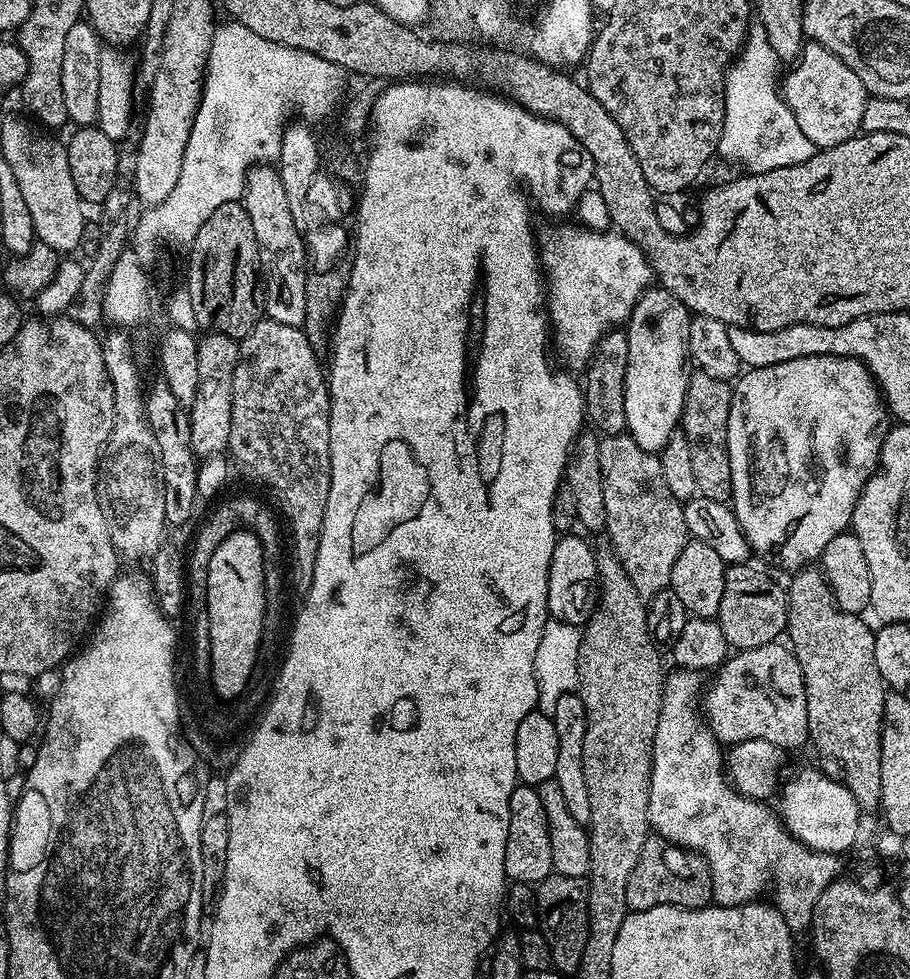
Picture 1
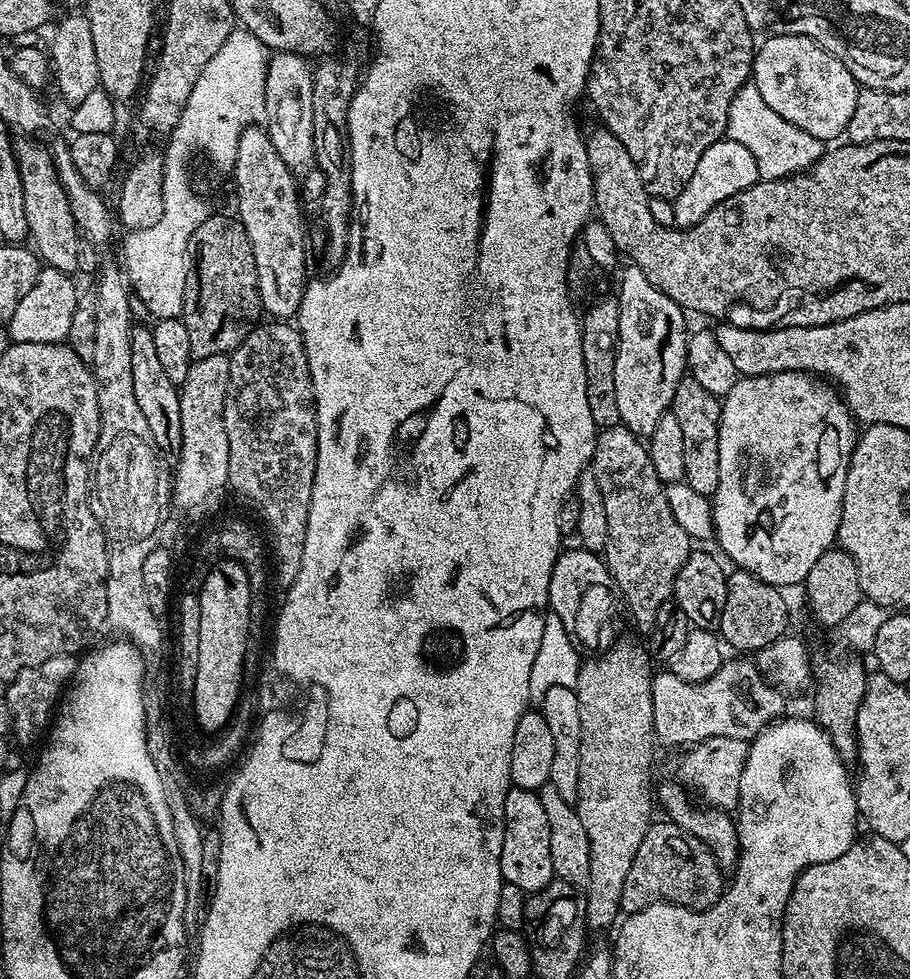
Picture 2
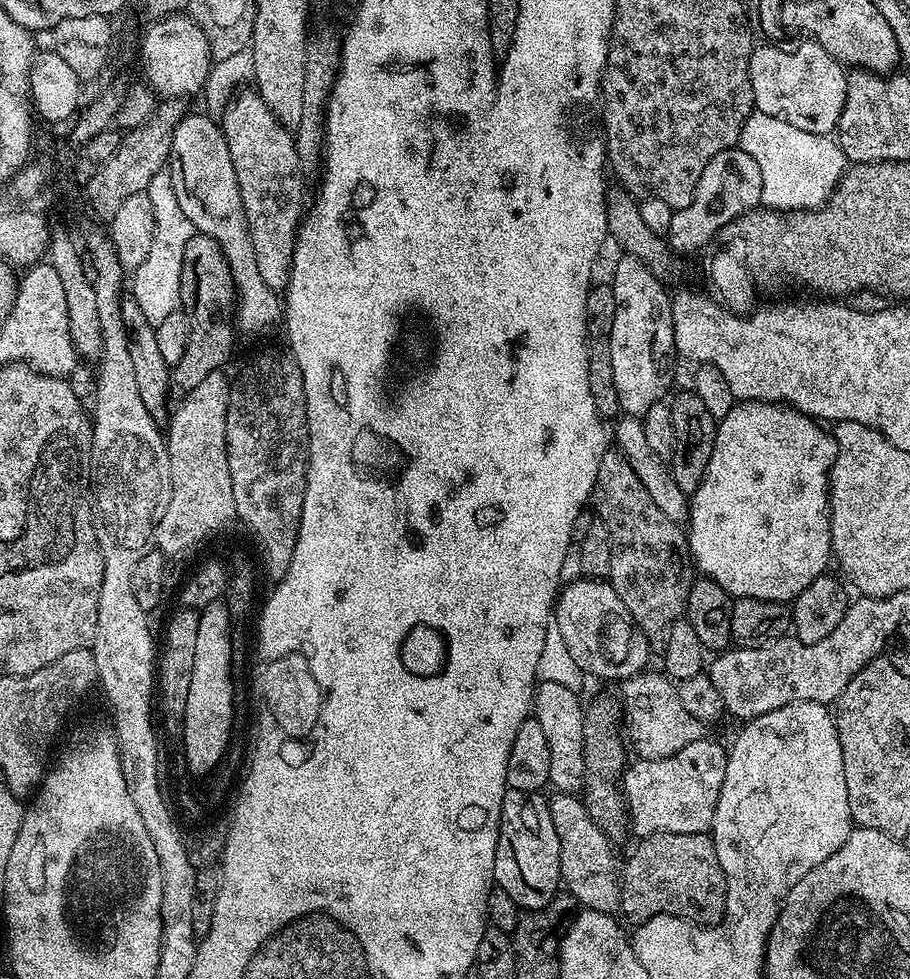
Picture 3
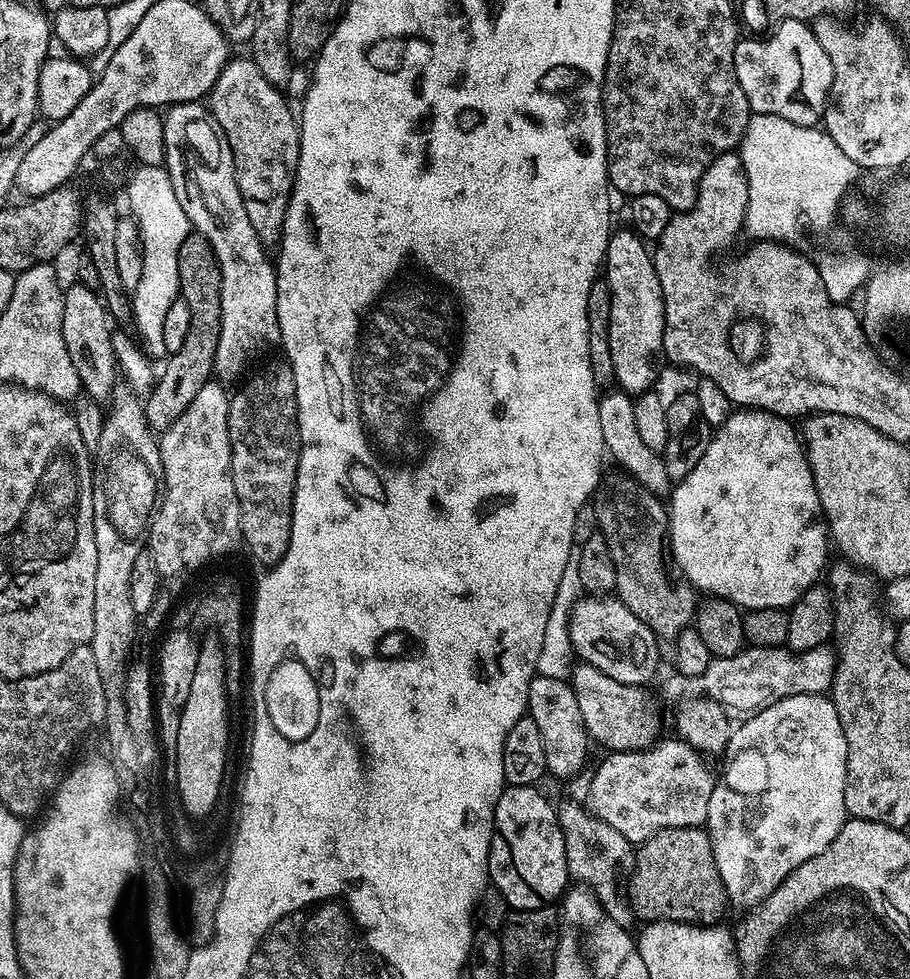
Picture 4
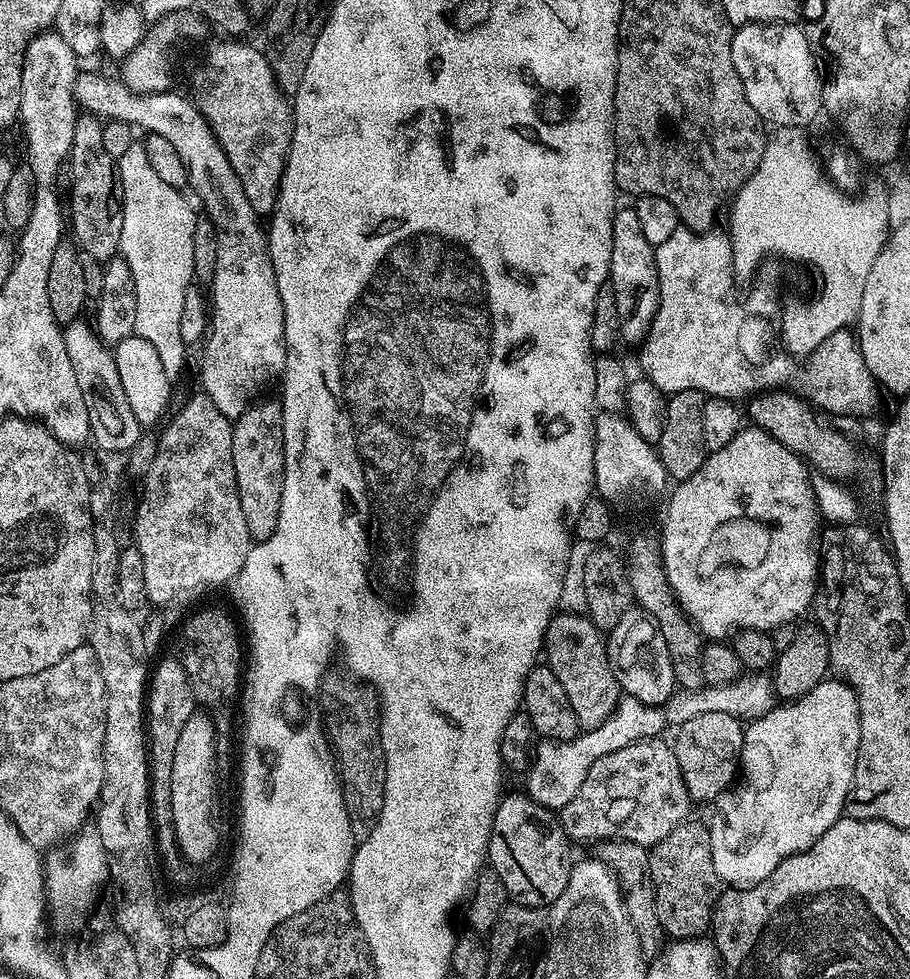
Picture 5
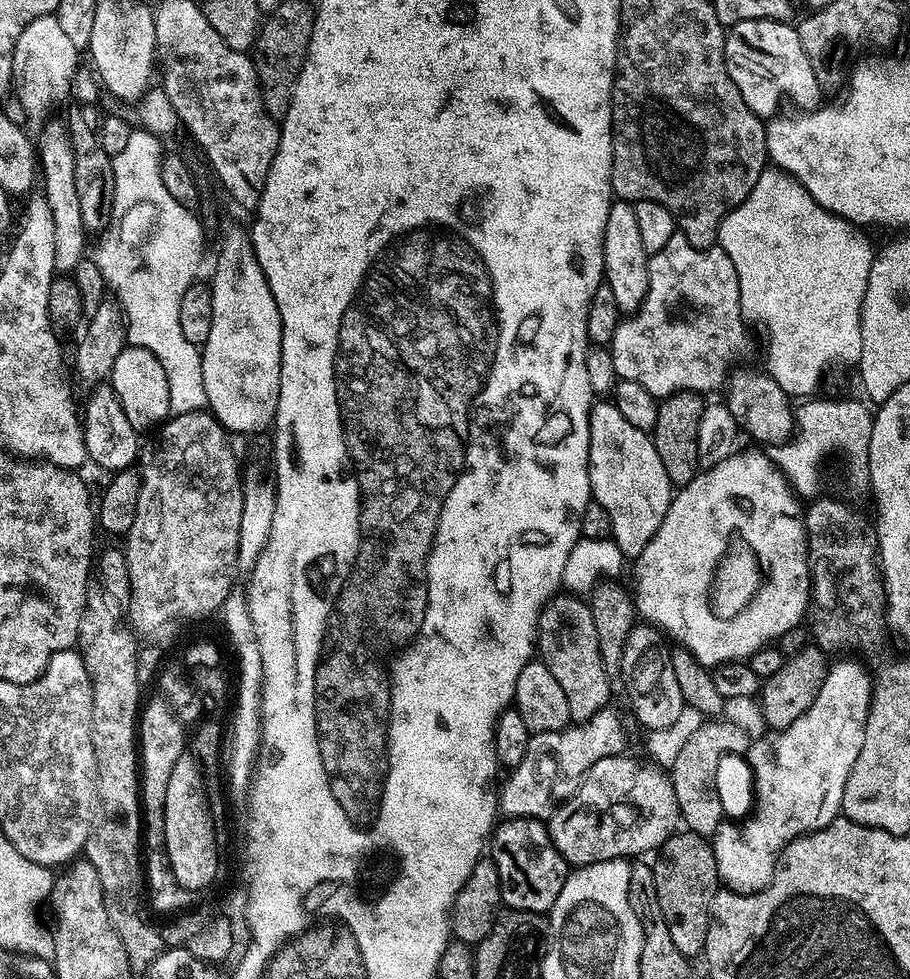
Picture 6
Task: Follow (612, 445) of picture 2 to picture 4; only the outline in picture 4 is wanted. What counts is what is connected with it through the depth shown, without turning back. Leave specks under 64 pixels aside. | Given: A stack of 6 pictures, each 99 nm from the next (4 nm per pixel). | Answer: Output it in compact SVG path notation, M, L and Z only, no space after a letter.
M631 478L616 480L612 485L601 487L595 493L594 505L599 524L599 535L606 538L612 551L614 566L616 567L616 591L618 599L630 609L642 622L648 624L648 629L656 635L656 640L663 649L665 661L672 662L676 658L673 647L682 634L693 623L698 607L698 593L683 575L678 571L670 551L668 538L668 508L659 495L646 490L638 481Z

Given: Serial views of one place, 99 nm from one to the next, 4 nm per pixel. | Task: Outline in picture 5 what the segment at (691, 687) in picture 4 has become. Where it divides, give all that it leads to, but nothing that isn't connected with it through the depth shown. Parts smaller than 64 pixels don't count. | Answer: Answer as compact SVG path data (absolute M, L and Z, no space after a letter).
M748 672L741 674L736 680L725 684L710 684L695 690L673 691L662 710L654 704L643 704L638 698L621 695L616 708L606 717L597 729L581 731L573 740L541 739L535 745L532 764L528 767L526 794L534 802L553 810L559 810L578 794L578 786L586 782L586 774L590 774L590 766L598 762L598 758L606 758L606 754L614 754L614 750L622 750L622 746L636 744L640 740L654 740L661 735L664 723L669 720L672 726L679 726L698 714L730 714L741 722L757 720L771 708L777 707L776 689L772 687L771 675L764 672Z

